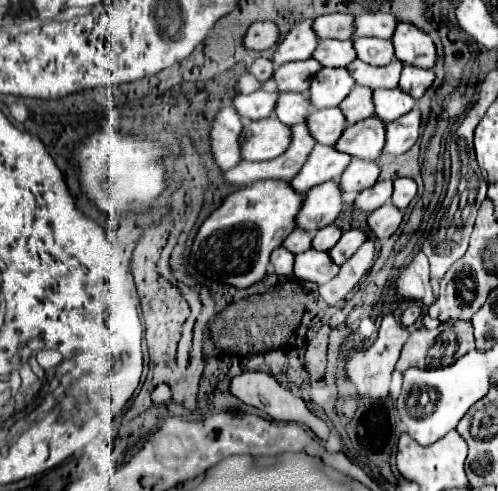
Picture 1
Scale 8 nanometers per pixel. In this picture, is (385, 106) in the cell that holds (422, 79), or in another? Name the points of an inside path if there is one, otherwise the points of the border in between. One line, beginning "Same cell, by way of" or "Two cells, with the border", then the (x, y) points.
Two cells, with the border (399, 87), (402, 90), (404, 90), (404, 92), (407, 92), (408, 94), (410, 94), (411, 97), (414, 97), (417, 100)

